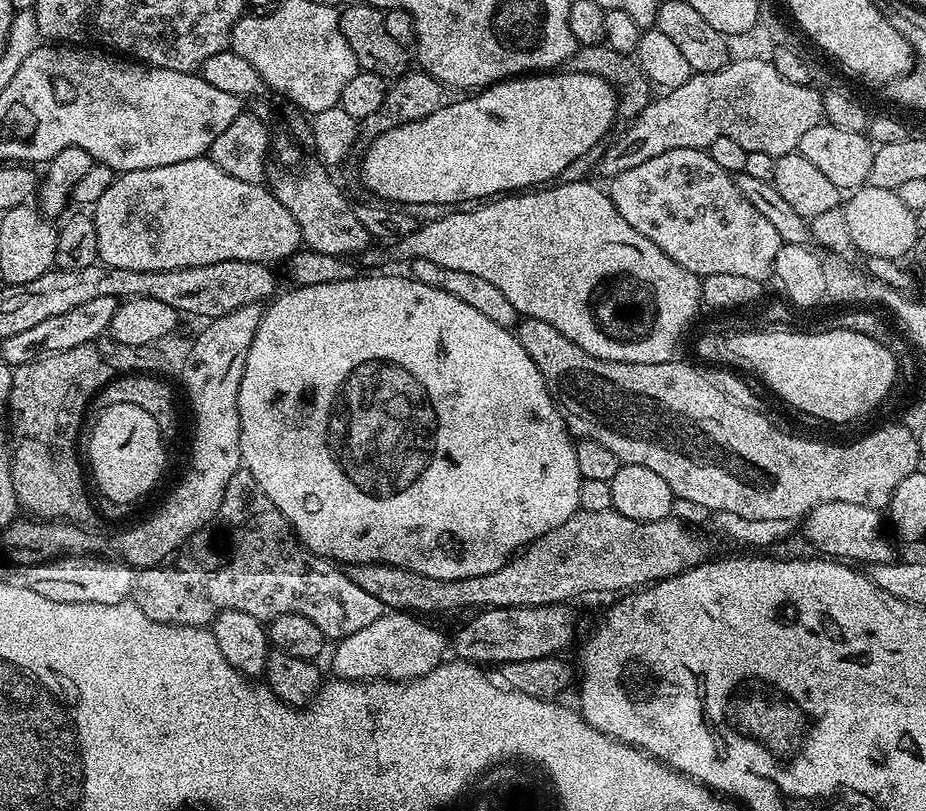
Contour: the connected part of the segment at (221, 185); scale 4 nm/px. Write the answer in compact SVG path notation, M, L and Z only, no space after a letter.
M207 155L198 158L190 158L186 162L174 162L174 166L154 166L150 170L134 170L133 172L119 173L113 179L110 190L98 198L94 206L94 219L98 230L98 260L99 263L108 264L111 268L118 270L178 270L190 266L210 266L210 262L230 262L231 260L249 260L250 262L262 262L272 264L283 262L289 256L293 256L301 247L300 227L294 222L294 214L278 202L278 198L263 183L251 184L241 182L239 178L230 178L213 162Z

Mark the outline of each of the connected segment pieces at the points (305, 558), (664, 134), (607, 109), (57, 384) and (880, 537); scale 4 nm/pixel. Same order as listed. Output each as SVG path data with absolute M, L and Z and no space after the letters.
M241 466L230 478L222 506L216 518L206 530L194 533L183 548L159 568L139 569L134 580L134 602L154 622L185 624L202 628L211 625L222 610L242 610L242 614L254 614L262 622L271 622L282 615L301 615L318 626L325 638L332 642L344 640L357 630L378 622L386 609L378 598L366 594L366 590L350 582L347 571L326 556L314 554L300 543L288 519L266 498L262 486Z
M756 56L733 59L716 73L695 73L684 85L660 95L653 98L646 110L637 114L627 125L628 129L605 150L600 160L605 177L611 178L630 170L630 166L642 166L642 162L650 162L650 158L658 158L658 154L666 154L666 150L706 150L712 142L723 136L734 138L746 152L785 156L787 152L799 149L802 134L806 134L806 130L818 126L825 119L824 101L819 91L816 93L808 84L786 82L786 78L774 70L771 59L759 60Z
M556 70L551 74L525 74L511 80L502 80L499 84L492 84L475 94L465 95L462 100L447 105L444 109L436 110L434 114L418 118L417 121L394 126L393 129L386 130L381 136L372 138L368 144L369 148L364 152L364 161L360 164L360 176L364 179L365 186L376 195L373 197L384 202L391 202L396 206L415 206L420 203L452 203L455 206L464 206L469 202L484 202L489 198L499 197L501 194L516 194L521 190L532 190L537 186L547 185L549 182L563 177L560 175L583 152L590 151L611 130L615 120L618 120L616 92L602 78L571 70Z
M95 343L74 346L74 350L62 350L40 356L25 364L12 368L12 385L8 395L6 423L10 429L10 455L12 458L12 481L16 503L25 513L53 522L71 522L81 526L91 525L96 512L88 501L88 488L84 485L86 472L82 467L82 456L76 453L76 439L80 436L80 423L84 411L93 403L100 389L114 378L106 359L102 358Z
M826 502L813 506L803 517L804 536L817 548L817 553L841 562L857 562L871 566L897 559L898 552L888 541L886 520L877 509L858 506L854 502Z

